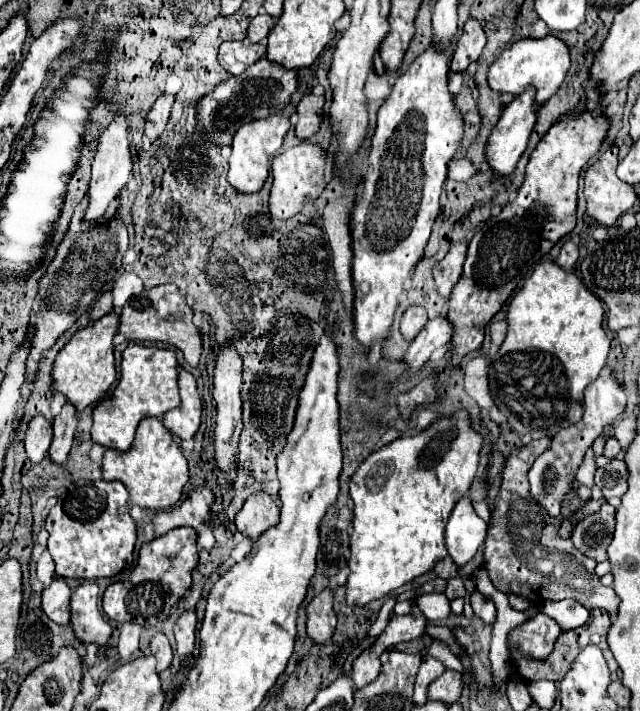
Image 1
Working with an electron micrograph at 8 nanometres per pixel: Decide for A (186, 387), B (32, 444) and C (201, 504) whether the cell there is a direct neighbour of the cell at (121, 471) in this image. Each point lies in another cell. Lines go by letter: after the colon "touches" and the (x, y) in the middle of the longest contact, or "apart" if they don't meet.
A: touches (169, 431)
B: apart
C: touches (174, 505)

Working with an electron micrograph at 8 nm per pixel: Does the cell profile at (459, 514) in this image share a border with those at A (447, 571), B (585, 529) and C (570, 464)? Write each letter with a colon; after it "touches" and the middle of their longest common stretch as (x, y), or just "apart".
A: touches (454, 563)
B: apart
C: apart

